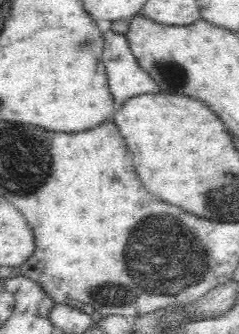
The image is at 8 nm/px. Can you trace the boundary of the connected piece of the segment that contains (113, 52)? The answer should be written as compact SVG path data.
M101 23L99 27L104 40L103 62L117 105L141 94L163 92L160 85L139 66L129 36L113 31L110 23Z

